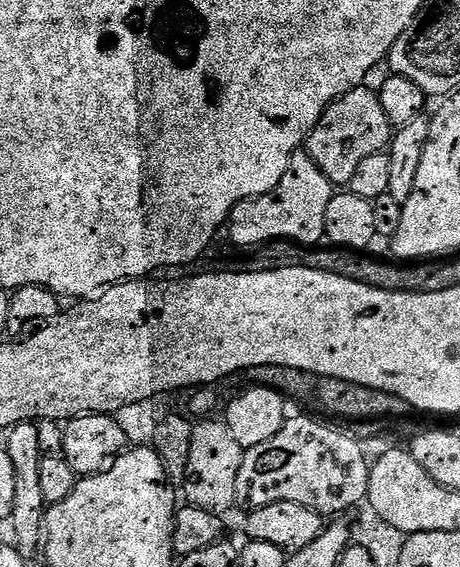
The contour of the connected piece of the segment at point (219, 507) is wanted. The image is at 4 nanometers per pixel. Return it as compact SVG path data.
M207 418L196 423L192 430L192 449L189 453L187 479L181 492L187 495L186 503L193 508L223 514L226 508L236 507L237 470L241 470L244 448L229 434L229 426L222 419Z

